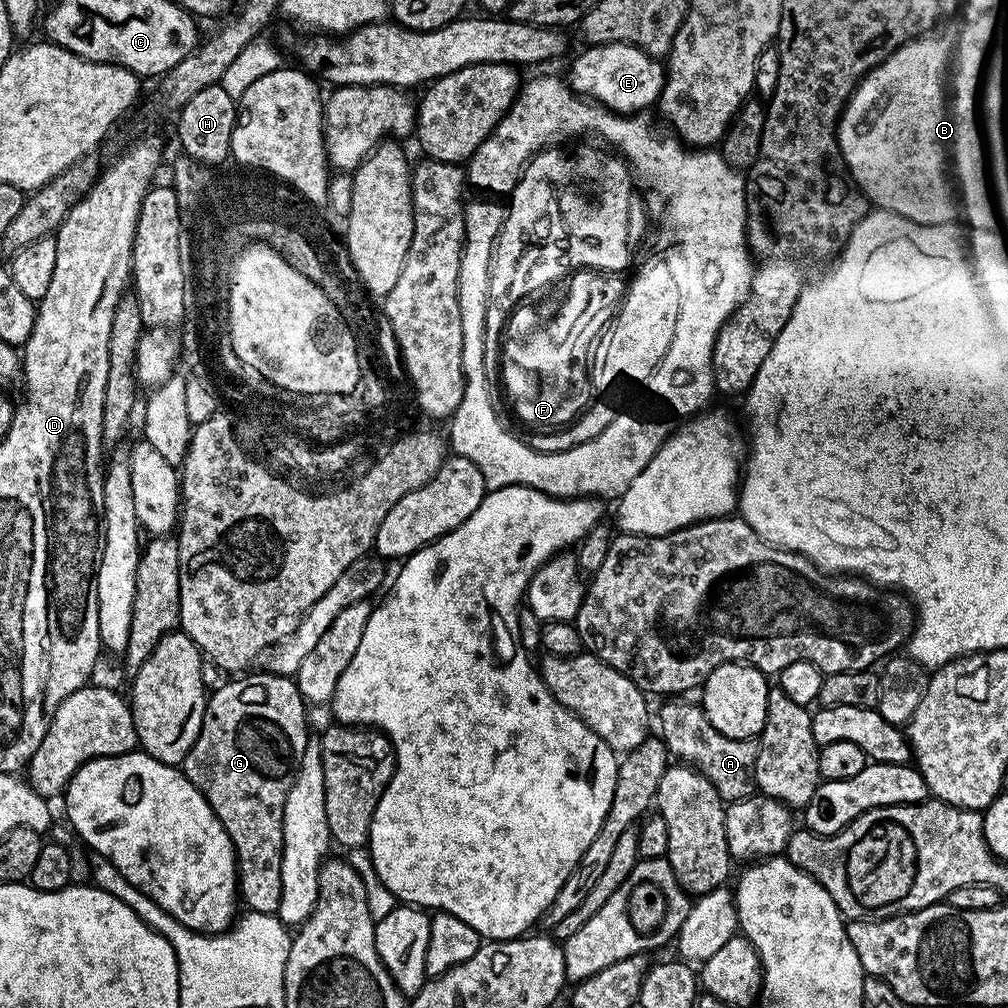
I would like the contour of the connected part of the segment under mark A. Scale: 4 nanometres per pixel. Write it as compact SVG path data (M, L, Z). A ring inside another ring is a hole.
M678 698L669 699L660 708L660 713L655 713L654 720L660 723L659 739L664 741L668 747L669 757L678 759L685 765L691 766L697 772L701 772L707 780L714 786L716 793L720 795L725 805L733 804L739 800L744 800L753 795L756 788L756 759L758 758L759 743L755 739L735 740L734 738L726 738L726 734L718 734L718 730L714 730L714 726L710 726L710 722L706 718L703 707L699 703L682 704Z

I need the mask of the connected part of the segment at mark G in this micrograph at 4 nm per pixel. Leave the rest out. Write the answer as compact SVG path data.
M261 670L257 676L232 678L216 693L207 697L202 718L202 730L190 754L186 754L182 771L185 778L206 798L214 814L222 822L236 852L238 896L254 912L267 916L279 913L282 902L282 814L286 810L286 796L300 769L302 754L306 754L308 716L304 713L306 701L290 676Z

